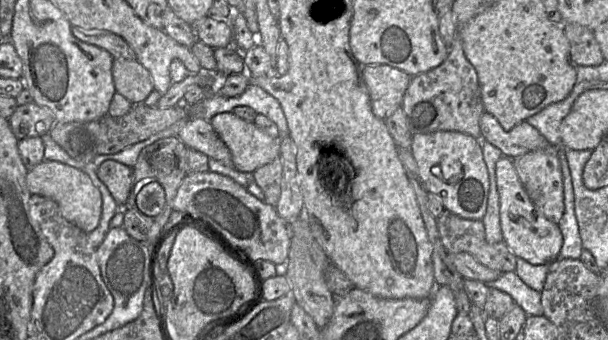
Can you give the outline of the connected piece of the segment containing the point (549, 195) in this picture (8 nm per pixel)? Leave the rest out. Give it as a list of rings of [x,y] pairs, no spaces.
[[[558,148],[531,151],[512,161],[531,201],[549,221],[558,224],[564,213]]]

